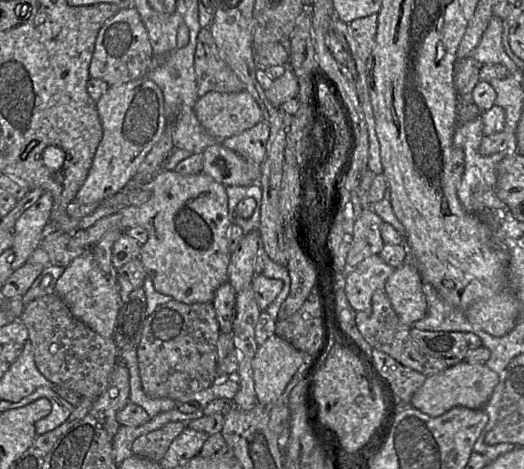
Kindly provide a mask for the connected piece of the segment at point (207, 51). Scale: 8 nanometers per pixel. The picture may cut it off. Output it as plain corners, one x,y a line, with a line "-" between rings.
202,28
198,34
194,68
198,97
209,92
237,93
244,91
243,83
220,57
208,28

